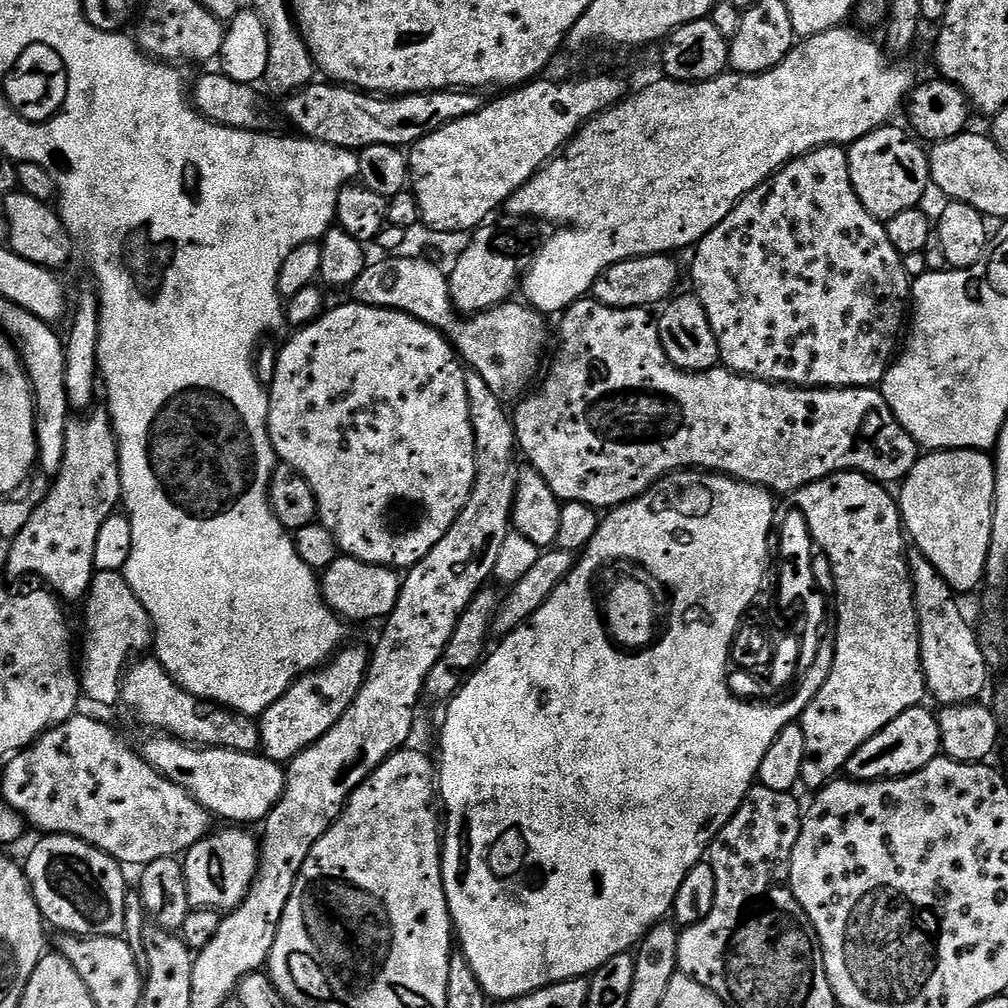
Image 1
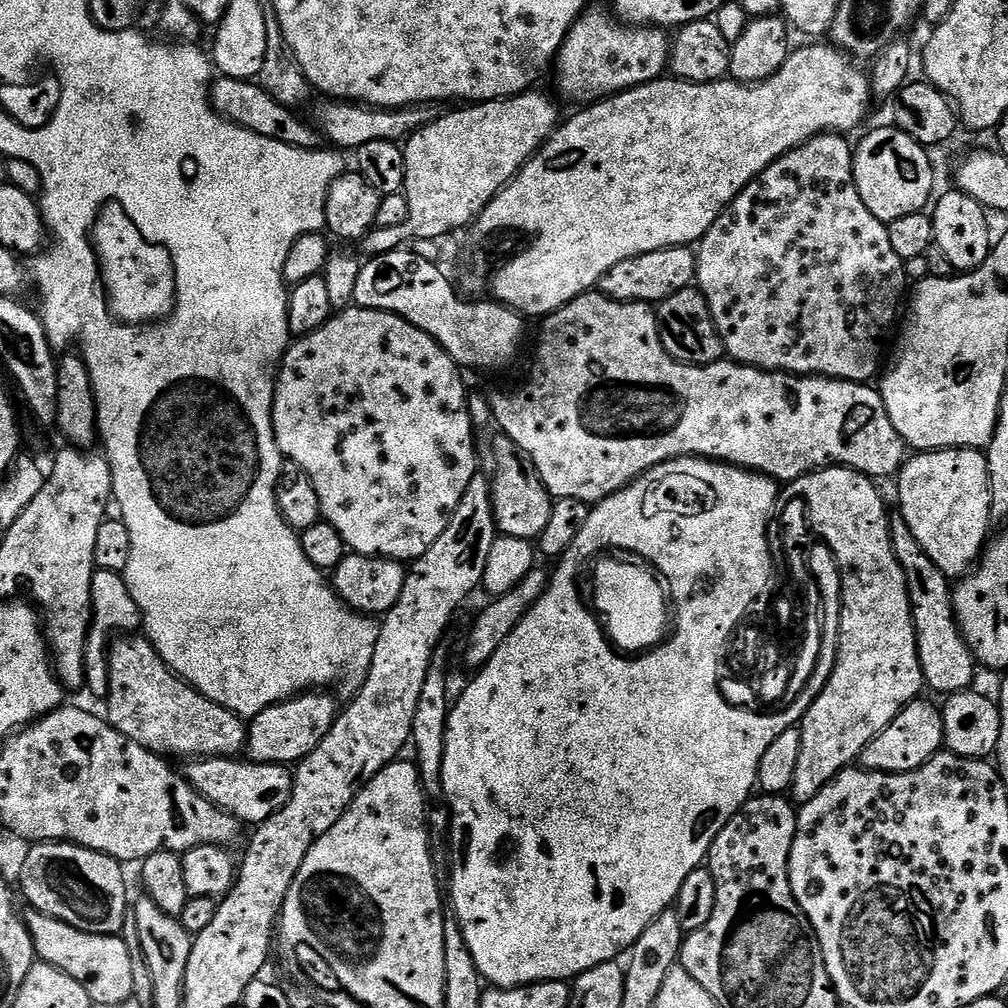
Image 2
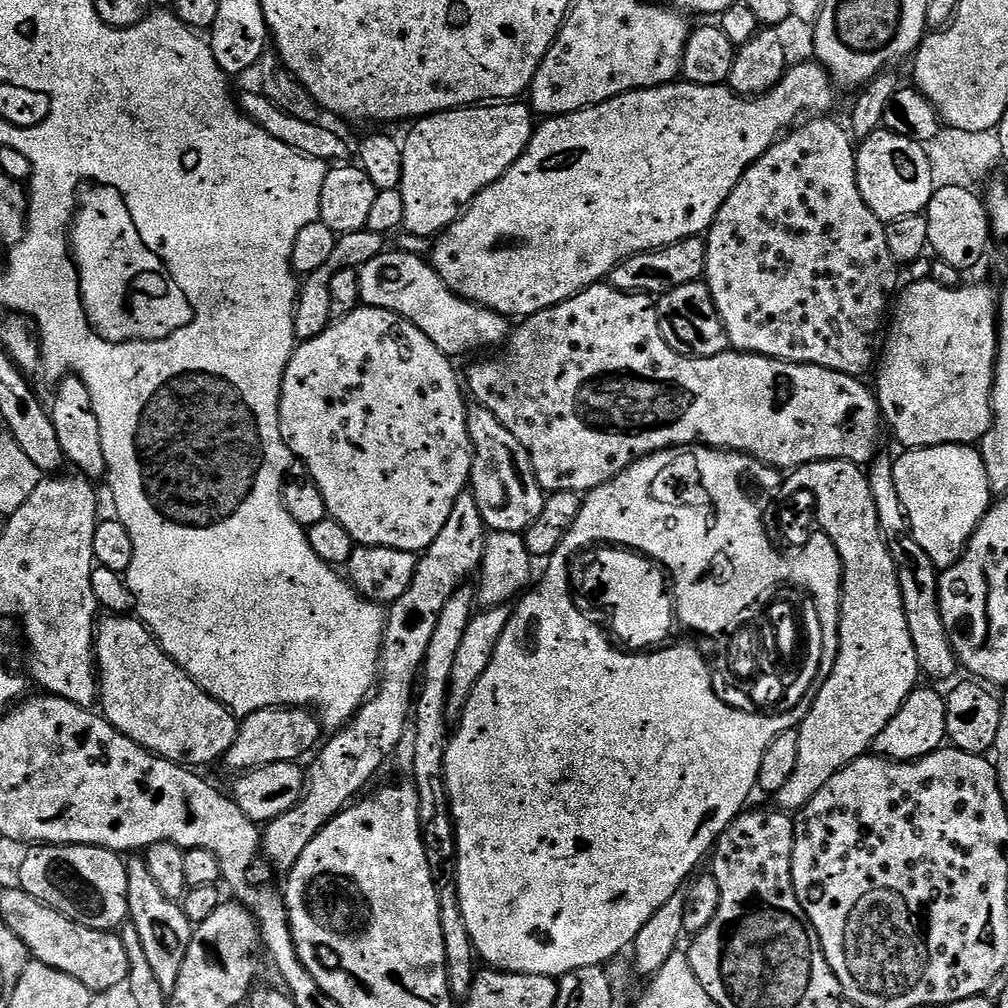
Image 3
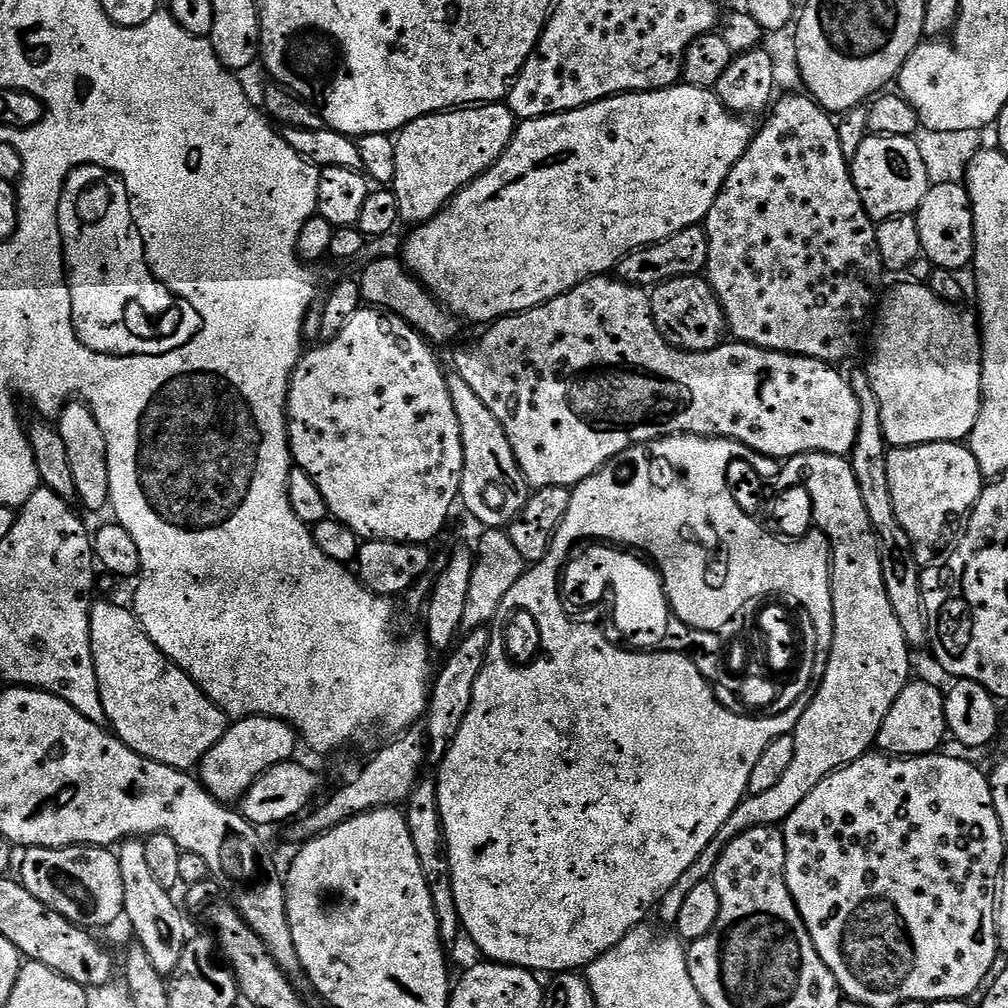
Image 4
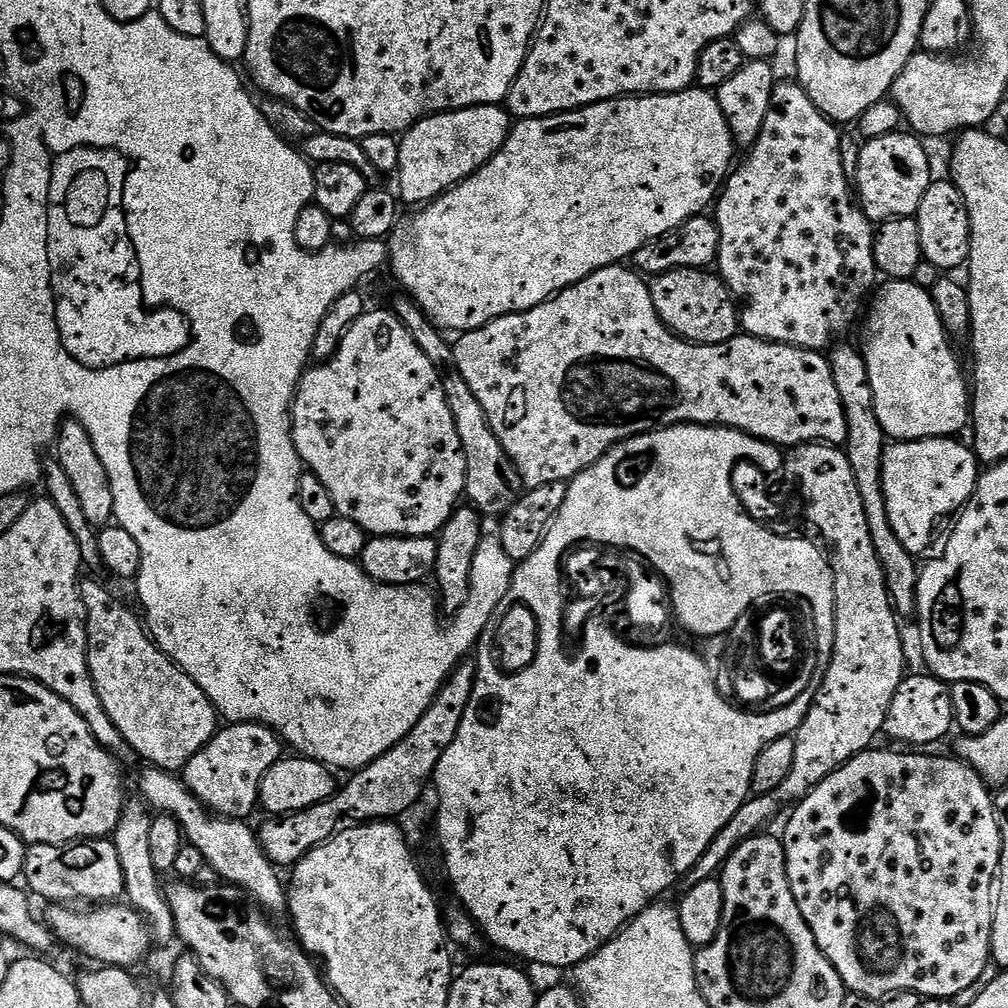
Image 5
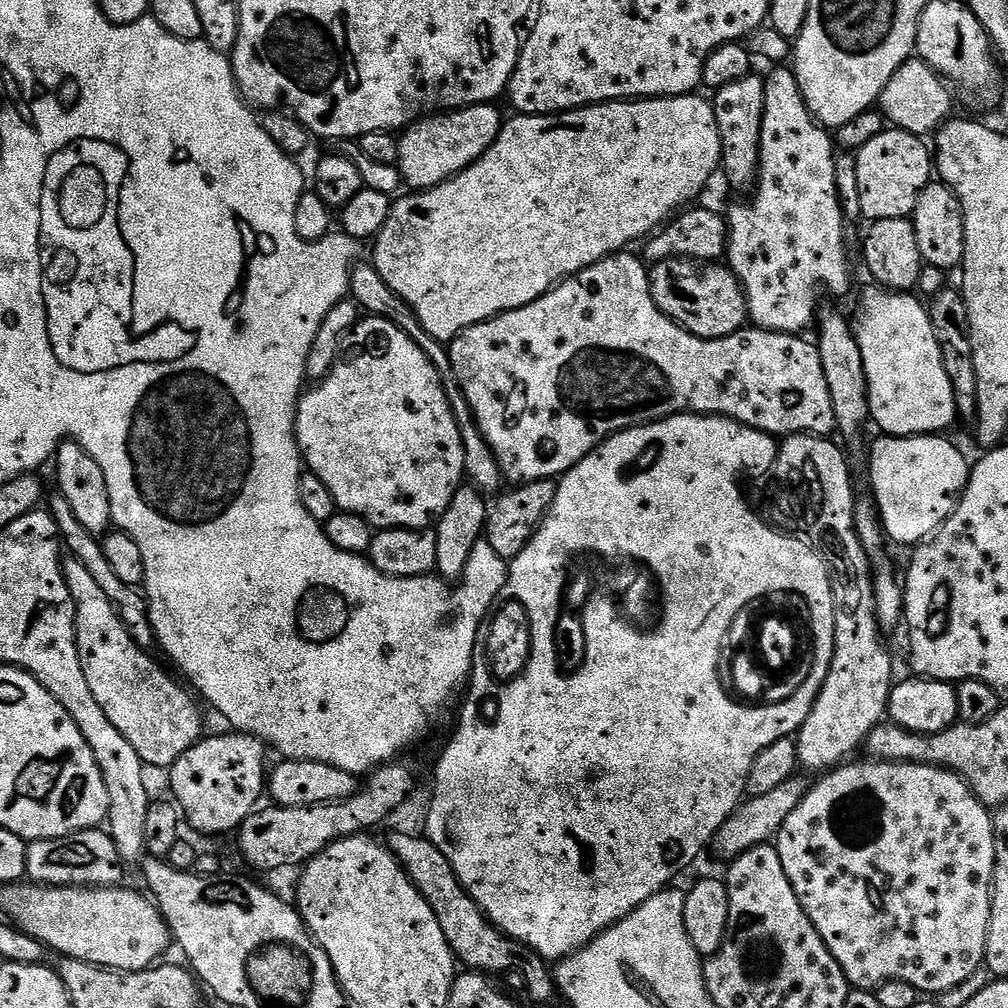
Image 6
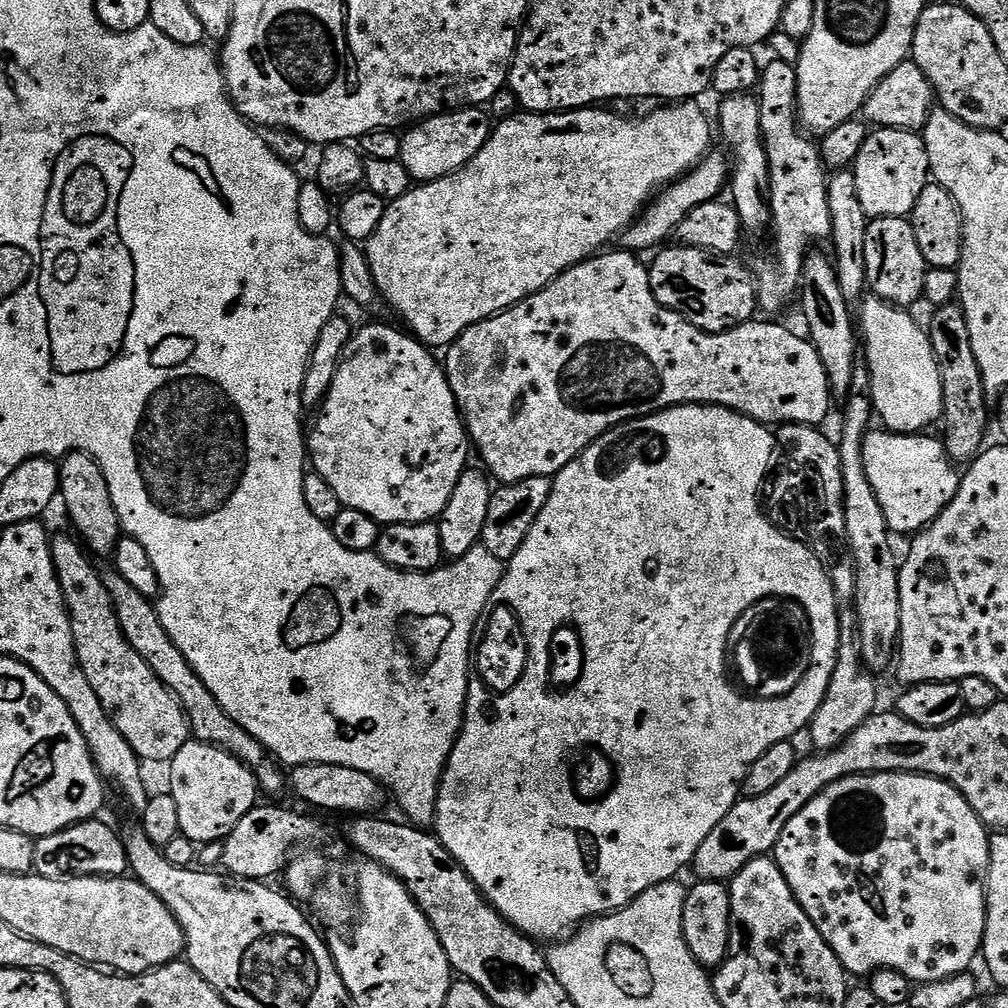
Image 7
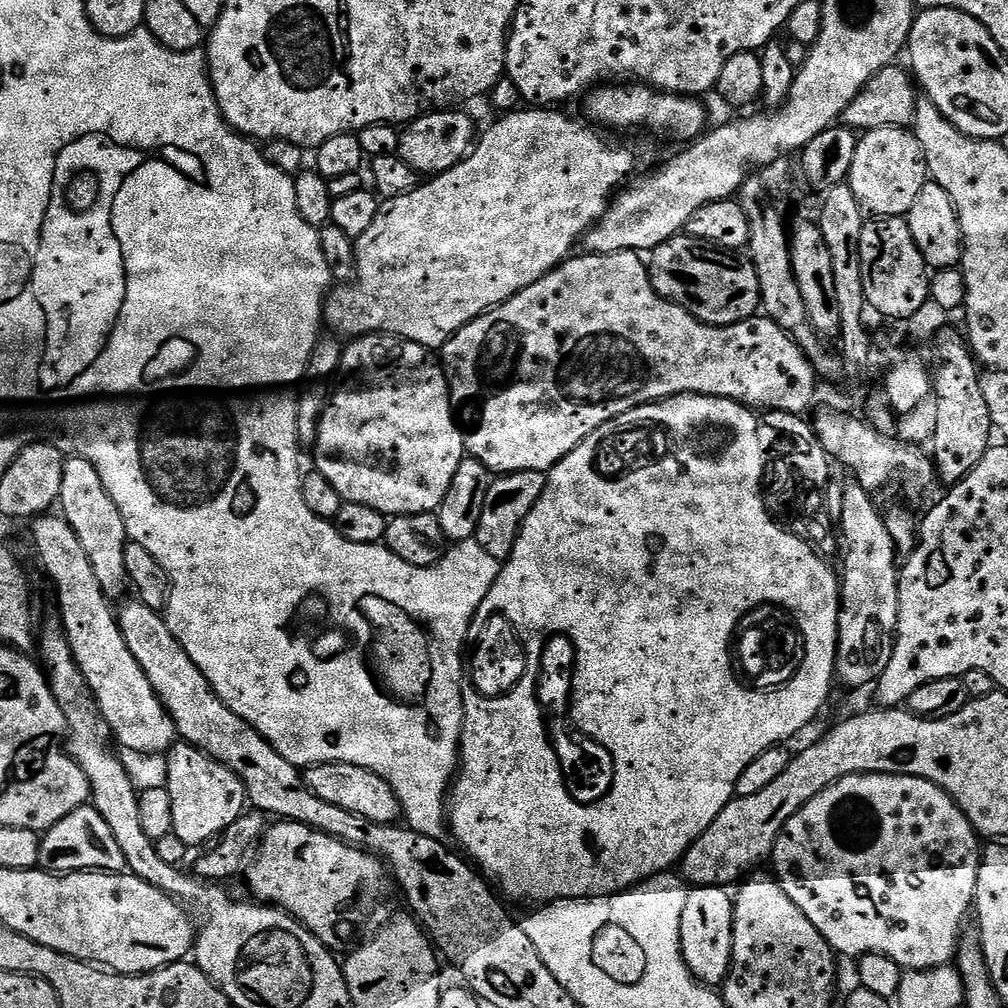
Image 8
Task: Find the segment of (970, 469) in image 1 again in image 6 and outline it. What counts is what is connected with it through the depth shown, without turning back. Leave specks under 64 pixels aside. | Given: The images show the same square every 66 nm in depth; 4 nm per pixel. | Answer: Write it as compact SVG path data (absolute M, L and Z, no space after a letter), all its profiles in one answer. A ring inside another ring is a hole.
M933 434L930 436L886 436L877 435L872 444L872 453L868 456L872 478L871 499L874 501L875 511L878 513L882 531L889 541L896 544L919 545L936 535L936 531L954 514L960 496L968 485L970 460L967 460L950 441L947 435Z

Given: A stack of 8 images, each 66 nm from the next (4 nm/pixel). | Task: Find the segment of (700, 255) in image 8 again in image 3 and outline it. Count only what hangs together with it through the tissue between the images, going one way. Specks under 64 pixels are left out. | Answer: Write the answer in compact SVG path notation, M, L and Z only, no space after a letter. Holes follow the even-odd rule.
M697 282L678 286L659 297L655 306L662 338L666 338L668 345L678 354L710 358L729 351L728 335L718 318L718 310L714 306L707 284Z

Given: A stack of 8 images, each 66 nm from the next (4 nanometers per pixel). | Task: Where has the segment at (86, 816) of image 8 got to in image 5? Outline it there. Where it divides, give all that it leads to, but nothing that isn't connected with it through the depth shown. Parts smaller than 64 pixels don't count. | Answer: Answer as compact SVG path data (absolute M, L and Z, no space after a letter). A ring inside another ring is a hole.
M108 838L78 840L70 844L31 845L24 853L22 880L47 902L116 902L124 896L118 850L114 850Z

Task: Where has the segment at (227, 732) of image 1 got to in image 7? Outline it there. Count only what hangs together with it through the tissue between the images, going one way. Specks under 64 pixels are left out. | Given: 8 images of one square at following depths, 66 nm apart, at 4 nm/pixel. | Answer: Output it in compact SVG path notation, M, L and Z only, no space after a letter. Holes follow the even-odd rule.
M53 535L52 557L70 614L76 660L82 674L86 674L86 682L90 682L94 694L98 694L98 702L102 702L110 722L118 726L118 734L130 742L141 761L167 765L190 739L184 708L175 694L161 682L158 674L142 662L138 650L126 642L126 634L122 634L103 575L98 568L96 572L92 565L93 557L86 551L85 545L76 538L71 540L68 536Z

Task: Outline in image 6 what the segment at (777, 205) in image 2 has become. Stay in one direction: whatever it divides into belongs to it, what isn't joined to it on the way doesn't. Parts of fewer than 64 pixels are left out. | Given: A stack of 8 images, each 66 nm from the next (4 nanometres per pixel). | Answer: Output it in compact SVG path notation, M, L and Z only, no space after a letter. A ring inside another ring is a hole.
M776 66L771 69L772 73L767 73L764 76L764 85L766 86L766 110L764 111L764 117L762 118L762 142L760 143L760 173L756 175L756 182L754 185L754 191L751 193L752 196L752 204L736 204L733 206L729 212L726 212L726 219L728 222L728 250L726 253L726 263L729 268L731 268L732 273L738 278L738 282L744 288L744 297L746 298L746 302L748 303L748 318L749 321L755 327L761 328L762 330L766 330L767 332L790 332L793 334L804 334L807 333L807 328L810 329L817 323L817 309L818 309L818 301L816 299L820 296L820 288L825 288L826 291L829 292L832 296L844 296L848 291L852 288L852 260L848 257L848 228L849 225L846 223L846 219L844 216L843 208L840 205L839 200L839 192L838 185L835 182L835 160L836 155L838 153L837 145L834 143L834 136L829 129L825 128L824 125L819 124L816 119L812 117L810 114L810 110L806 106L806 102L802 98L802 90L798 86L798 78L796 77L795 71L791 67L788 66Z

